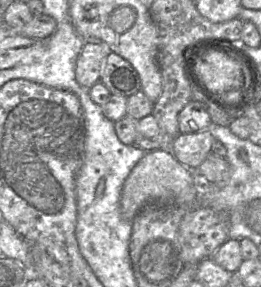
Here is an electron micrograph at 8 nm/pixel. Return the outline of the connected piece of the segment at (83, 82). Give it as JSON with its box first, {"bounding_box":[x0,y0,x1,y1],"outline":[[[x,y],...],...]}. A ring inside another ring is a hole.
{"bounding_box":[75,42,106,89],"outline":[[[85,42],[75,68],[76,80],[81,86],[90,89],[100,81],[106,57],[100,44]]]}

